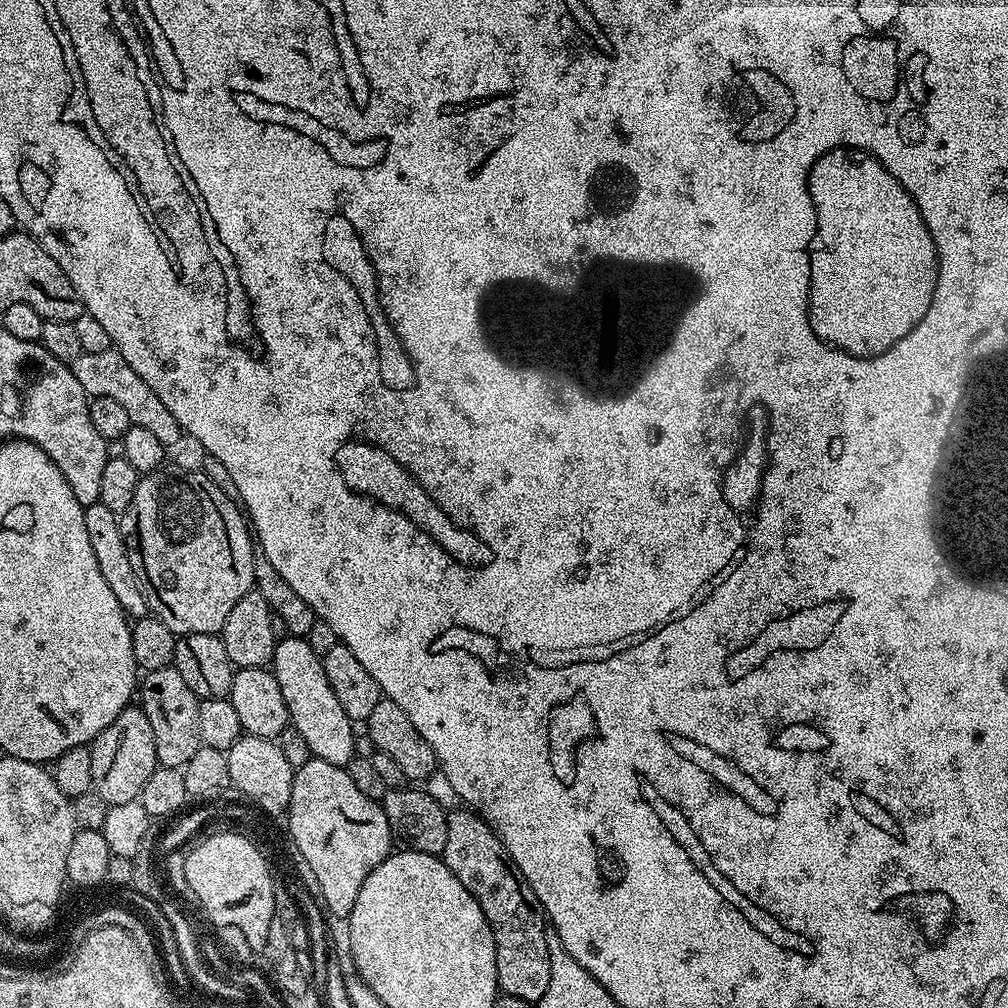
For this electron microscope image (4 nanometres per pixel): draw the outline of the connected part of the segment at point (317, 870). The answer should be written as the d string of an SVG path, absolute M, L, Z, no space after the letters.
M315 758L308 760L306 766L295 769L292 779L296 782L296 788L290 790L289 812L292 816L289 820L292 821L294 843L314 873L316 890L327 915L337 916L340 922L347 921L354 910L358 890L362 890L362 882L366 882L370 870L381 864L394 848L383 803L366 798L366 794L359 792L358 786L354 786L350 778L347 767L339 768L330 762L322 762Z

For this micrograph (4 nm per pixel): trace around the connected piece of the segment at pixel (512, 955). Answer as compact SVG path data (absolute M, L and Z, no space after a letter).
M460 806L448 812L446 822L446 850L442 859L450 874L470 890L470 894L478 902L482 914L492 931L496 947L496 986L505 996L522 998L535 1005L546 994L546 986L550 986L550 950L546 950L546 917L544 907L538 902L534 890L524 881L524 875L518 870L514 858L502 846L496 832L487 820L477 816L467 807Z

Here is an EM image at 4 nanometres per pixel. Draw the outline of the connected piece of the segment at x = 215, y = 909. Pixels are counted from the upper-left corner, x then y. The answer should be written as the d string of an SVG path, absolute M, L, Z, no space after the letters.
M231 830L216 832L208 836L204 841L197 843L186 858L184 871L186 879L194 894L198 896L199 902L205 908L205 914L212 923L220 930L228 924L234 925L242 930L242 938L245 939L247 947L263 949L268 942L270 934L270 922L274 918L272 912L272 888L270 887L271 872L268 869L269 857L251 843L245 836L239 836Z

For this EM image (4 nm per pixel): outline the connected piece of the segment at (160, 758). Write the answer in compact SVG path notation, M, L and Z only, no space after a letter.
M175 666L154 670L143 677L138 688L138 704L144 709L146 718L150 718L150 730L154 730L154 750L156 763L161 768L179 768L198 754L201 748L198 734L198 706L201 699L186 686L182 674Z

